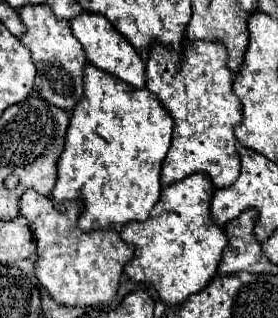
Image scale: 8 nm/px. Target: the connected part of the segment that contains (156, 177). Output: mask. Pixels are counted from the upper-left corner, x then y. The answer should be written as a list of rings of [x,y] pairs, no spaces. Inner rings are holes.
[[[86,65],[84,69],[84,97],[80,105],[72,111],[72,119],[66,131],[64,151],[58,159],[56,187],[52,189],[52,203],[60,209],[66,201],[80,201],[82,211],[78,217],[78,227],[82,231],[124,227],[130,221],[146,221],[152,207],[160,199],[160,165],[170,149],[172,139],[172,119],[164,107],[146,89],[130,89],[124,81]]]

